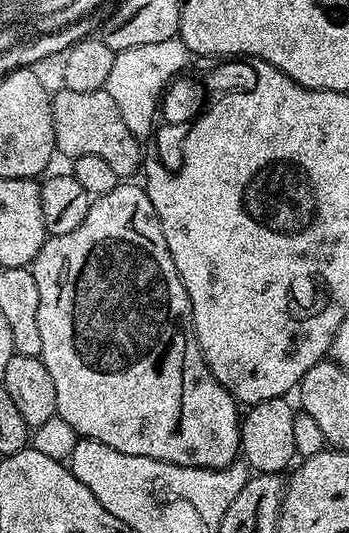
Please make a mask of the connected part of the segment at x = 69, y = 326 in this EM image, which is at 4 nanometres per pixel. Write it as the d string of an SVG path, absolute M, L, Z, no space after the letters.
M119 182L112 190L108 190L108 194L97 197L97 199L91 203L88 214L84 214L84 222L80 222L80 226L76 226L76 230L72 230L68 234L60 234L59 236L50 236L47 238L47 240L42 243L42 249L36 254L36 258L32 261L32 271L36 278L38 293L40 293L40 314L38 317L40 318L41 358L44 362L44 366L48 366L48 374L52 378L52 383L56 386L56 414L64 422L68 422L68 426L72 426L72 430L76 430L79 437L95 440L96 442L104 442L104 446L112 446L112 450L120 450L120 454L136 454L144 458L156 458L160 462L168 462L176 466L188 466L189 468L223 468L224 466L235 463L240 456L240 441L242 439L240 405L238 401L231 396L228 390L224 390L224 386L220 386L220 382L216 382L212 370L208 370L208 366L204 362L202 352L198 348L198 340L194 337L194 320L190 316L188 290L184 290L184 282L176 270L176 262L172 262L172 254L168 250L168 242L164 242L164 230L160 226L160 218L156 214L152 202L148 198L145 187L138 185L137 188L136 185L130 183L134 182Z

